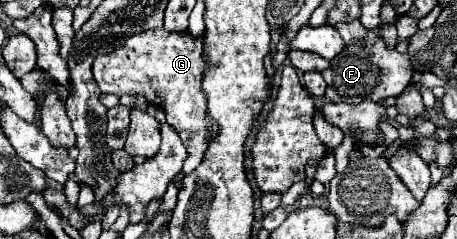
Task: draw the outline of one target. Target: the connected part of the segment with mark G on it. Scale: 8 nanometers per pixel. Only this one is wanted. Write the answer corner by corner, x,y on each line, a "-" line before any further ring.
151,29
143,35
133,35
127,45
119,45
113,53
99,55
93,61
93,77
103,93
111,95
143,95
147,103
165,111
167,123
177,131
183,145
189,151
183,173
189,175
199,167
209,141
217,137
217,123
207,115
205,93
201,89
201,77
205,73
203,37
185,33
169,33
165,29

